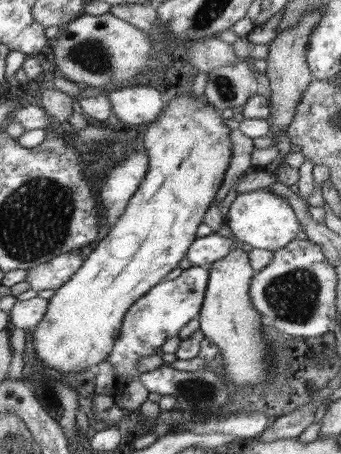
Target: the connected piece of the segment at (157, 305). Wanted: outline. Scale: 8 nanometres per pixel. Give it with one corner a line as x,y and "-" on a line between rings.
190,266
183,270
180,276
172,280
161,281
152,288
146,296
140,297
132,305
126,316
119,339
115,341
115,351
108,356
108,361
115,367
116,394
124,377
139,379
140,371
136,369
136,361
141,357
156,354
156,349
161,347
168,337
178,335
178,332
188,321
199,317
206,299
207,285
210,283
210,270
205,266

